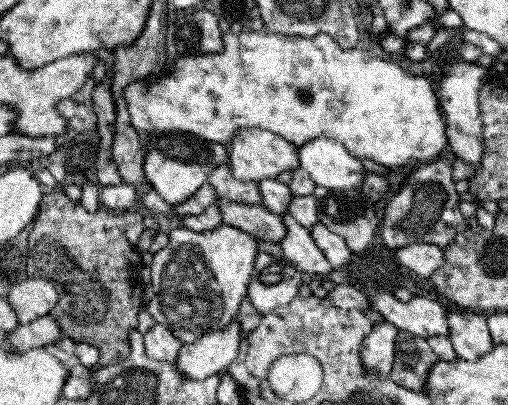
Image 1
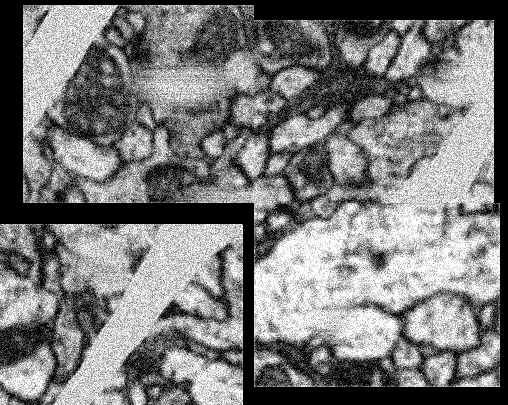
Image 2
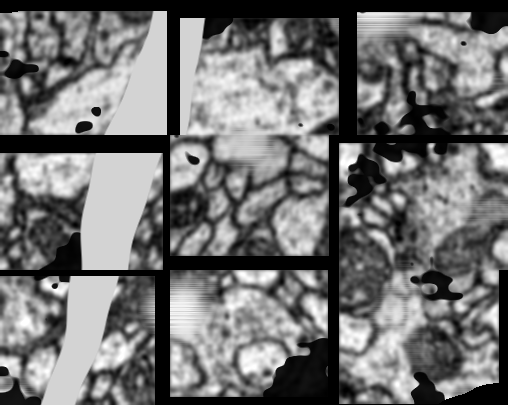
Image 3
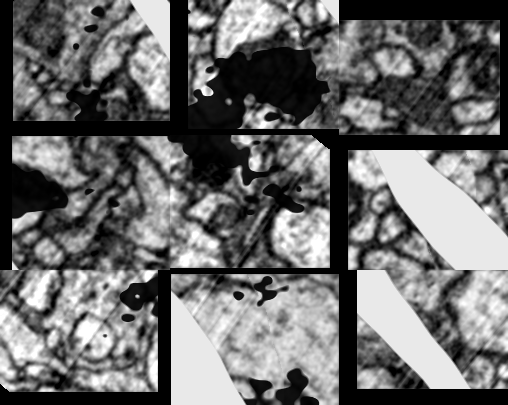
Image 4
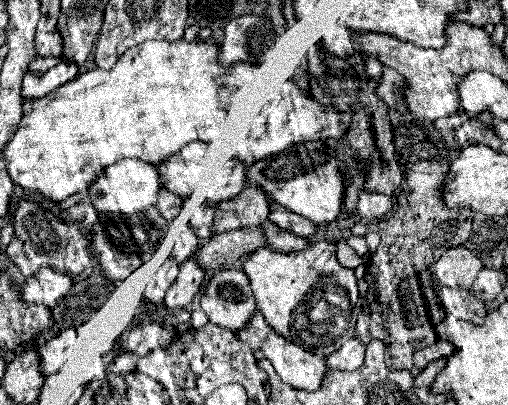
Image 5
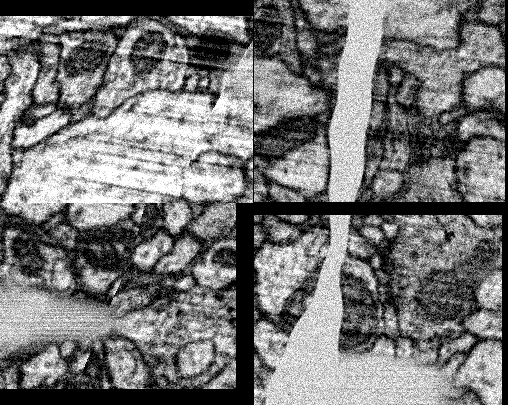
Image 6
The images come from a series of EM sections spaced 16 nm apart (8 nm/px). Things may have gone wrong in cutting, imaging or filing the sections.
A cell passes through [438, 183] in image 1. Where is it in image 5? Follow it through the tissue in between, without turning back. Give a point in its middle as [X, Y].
[40, 240]

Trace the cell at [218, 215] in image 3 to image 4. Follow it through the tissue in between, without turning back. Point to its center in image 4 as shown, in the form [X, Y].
[364, 231]

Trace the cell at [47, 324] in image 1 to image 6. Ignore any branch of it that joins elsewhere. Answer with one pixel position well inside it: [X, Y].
[486, 324]

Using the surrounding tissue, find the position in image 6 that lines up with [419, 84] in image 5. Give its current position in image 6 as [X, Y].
[433, 84]

